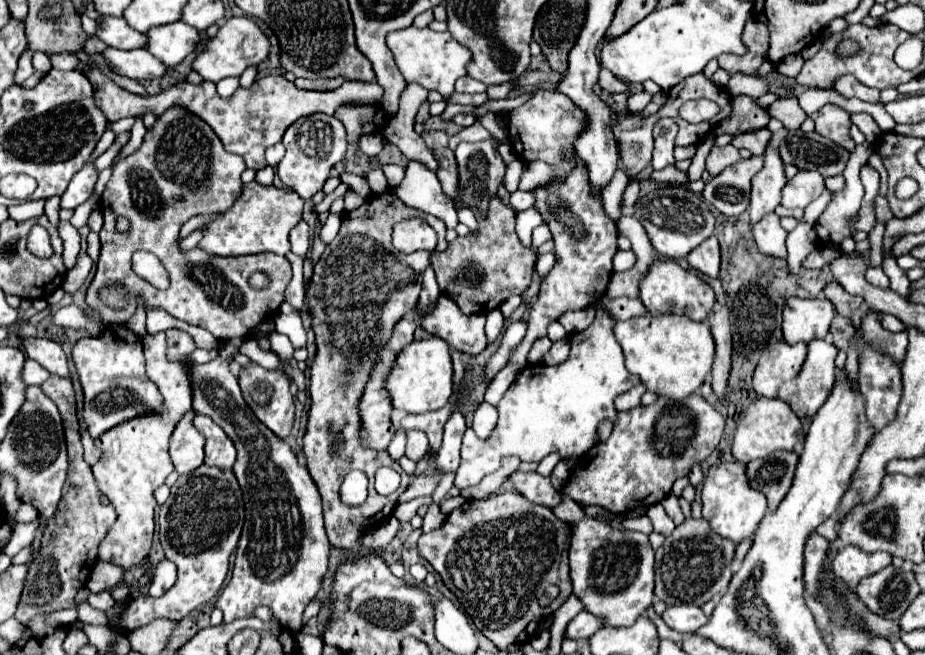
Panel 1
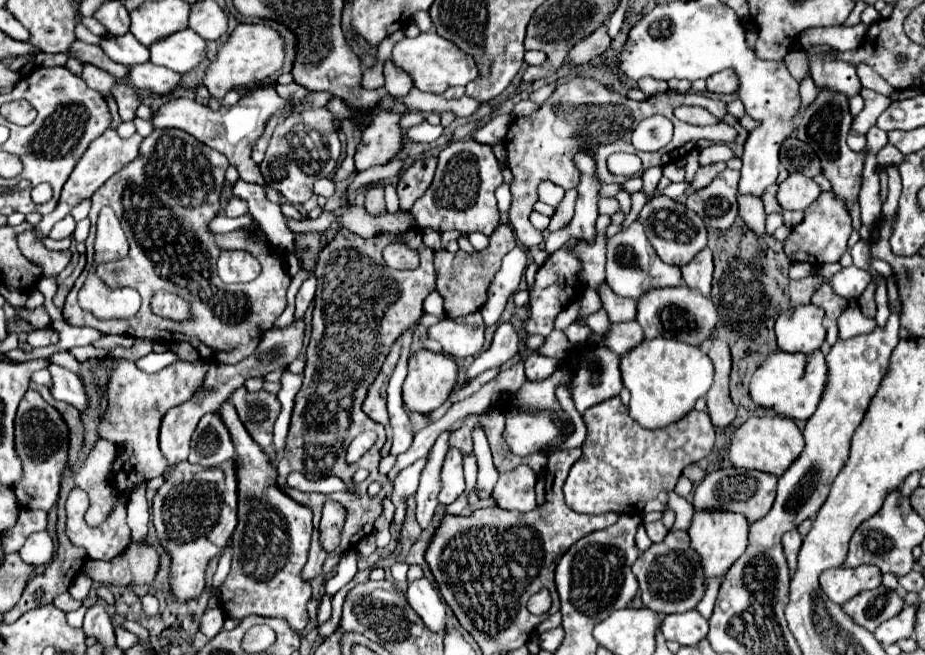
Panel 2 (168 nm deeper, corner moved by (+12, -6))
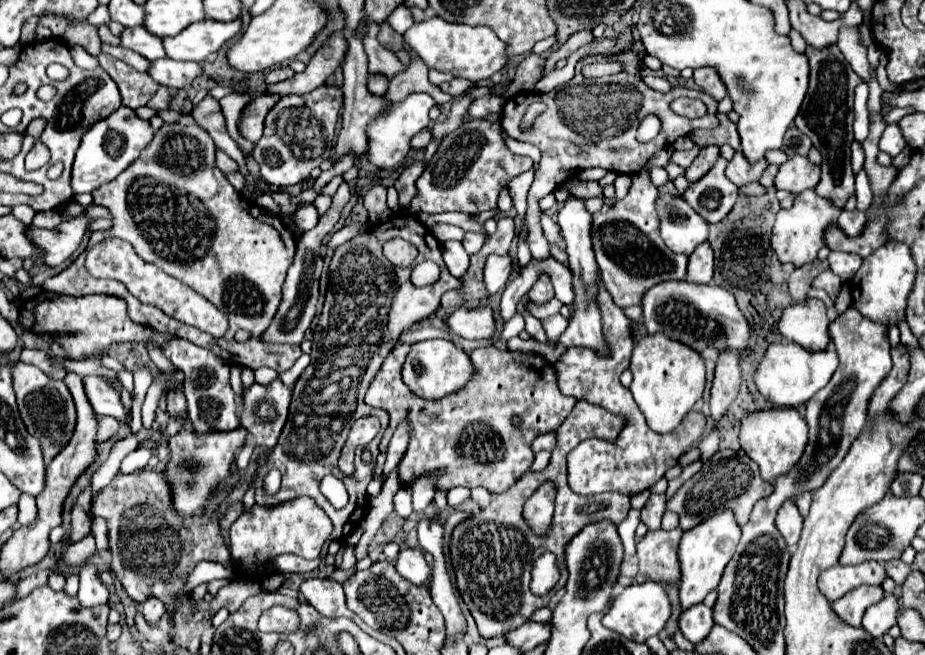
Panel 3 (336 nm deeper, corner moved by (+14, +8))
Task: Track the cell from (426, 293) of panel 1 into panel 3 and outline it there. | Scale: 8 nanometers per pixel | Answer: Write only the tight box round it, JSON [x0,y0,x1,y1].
[383,421,411,479]

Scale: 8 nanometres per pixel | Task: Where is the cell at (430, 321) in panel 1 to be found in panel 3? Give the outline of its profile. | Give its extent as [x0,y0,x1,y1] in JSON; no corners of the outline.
[447,305,495,341]

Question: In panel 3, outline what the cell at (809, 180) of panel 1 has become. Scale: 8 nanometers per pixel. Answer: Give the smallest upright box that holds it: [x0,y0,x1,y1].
[775,155,821,195]

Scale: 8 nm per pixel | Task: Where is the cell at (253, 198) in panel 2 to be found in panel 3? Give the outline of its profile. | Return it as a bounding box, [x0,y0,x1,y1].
[217,151,239,173]

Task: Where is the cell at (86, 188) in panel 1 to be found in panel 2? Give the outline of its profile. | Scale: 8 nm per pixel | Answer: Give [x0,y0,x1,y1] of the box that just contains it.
[33,129,143,241]

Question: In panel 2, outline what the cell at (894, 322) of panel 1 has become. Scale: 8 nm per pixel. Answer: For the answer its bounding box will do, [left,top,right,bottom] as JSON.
[837,301,877,339]

